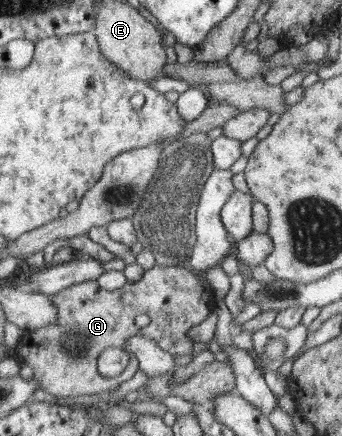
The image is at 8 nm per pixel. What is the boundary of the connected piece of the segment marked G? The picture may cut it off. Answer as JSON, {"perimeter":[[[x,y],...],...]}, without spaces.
{"perimeter":[[[154,266],[144,271],[141,279],[136,282],[126,282],[116,290],[101,288],[99,280],[87,280],[73,284],[61,290],[51,298],[57,310],[56,322],[38,331],[27,331],[23,335],[24,341],[19,344],[18,361],[29,363],[34,371],[34,377],[41,382],[41,390],[51,395],[73,398],[79,395],[97,395],[101,392],[118,388],[122,383],[130,380],[137,373],[139,362],[131,354],[129,363],[118,377],[103,377],[97,370],[97,357],[108,346],[126,345],[126,341],[134,335],[150,337],[163,350],[171,355],[189,355],[193,352],[194,341],[189,337],[189,330],[200,324],[215,307],[214,294],[205,285],[203,279],[191,272],[188,266]]]}

